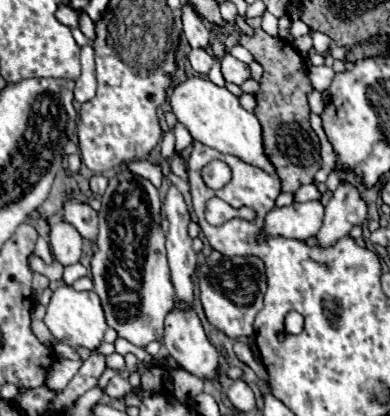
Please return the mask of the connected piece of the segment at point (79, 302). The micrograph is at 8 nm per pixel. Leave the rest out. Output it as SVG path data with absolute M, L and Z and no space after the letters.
M62 284L60 288L54 290L50 304L46 308L46 318L44 324L48 326L48 330L54 334L54 338L62 344L68 344L72 348L90 348L94 350L96 346L100 346L104 332L108 328L106 318L104 318L104 310L100 304L100 298L96 296L96 292L76 292L70 286Z

